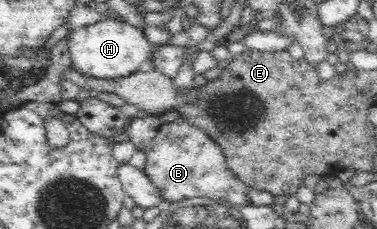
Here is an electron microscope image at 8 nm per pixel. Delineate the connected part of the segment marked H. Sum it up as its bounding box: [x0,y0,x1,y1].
[69,17,153,79]

